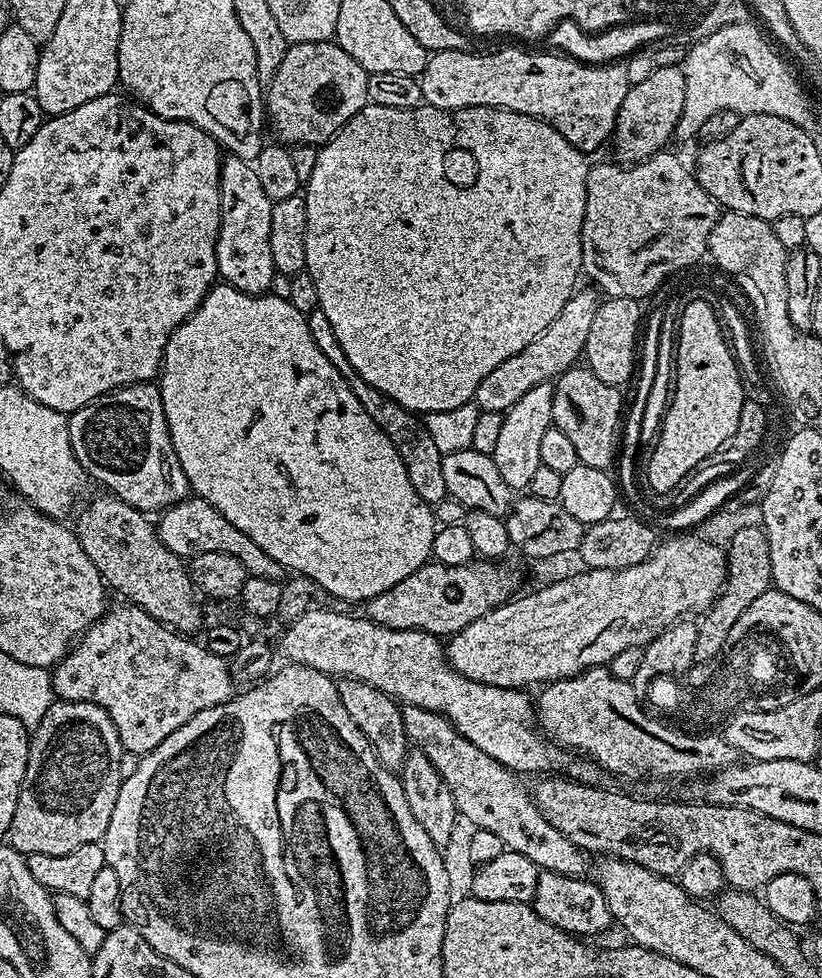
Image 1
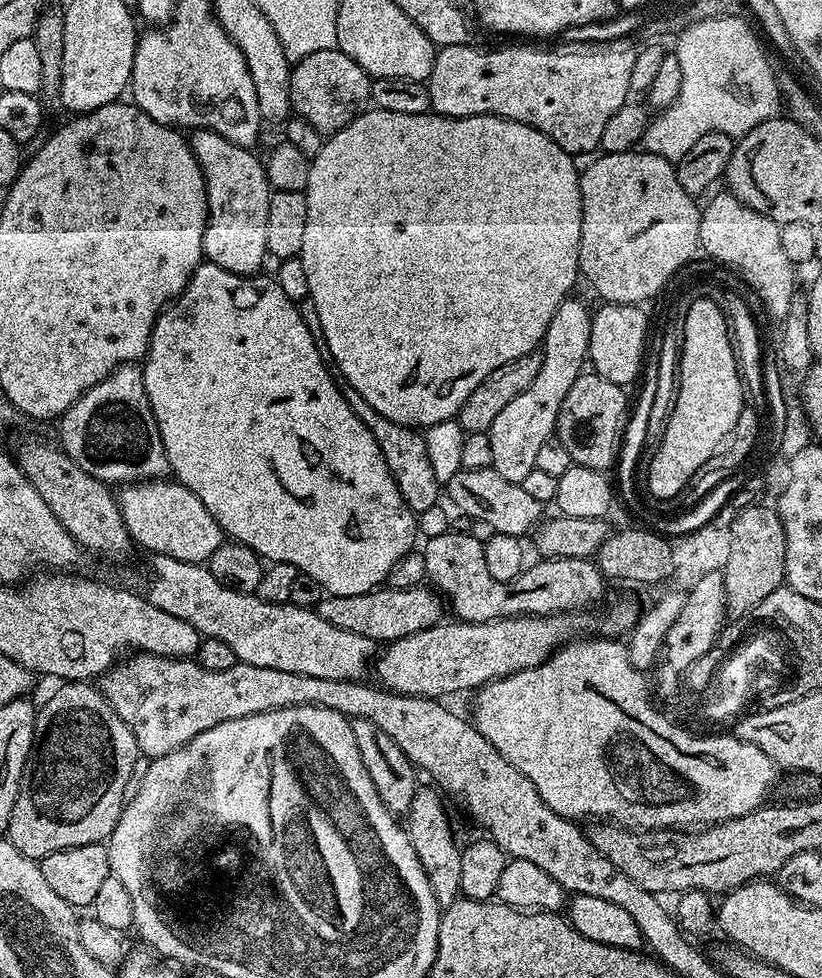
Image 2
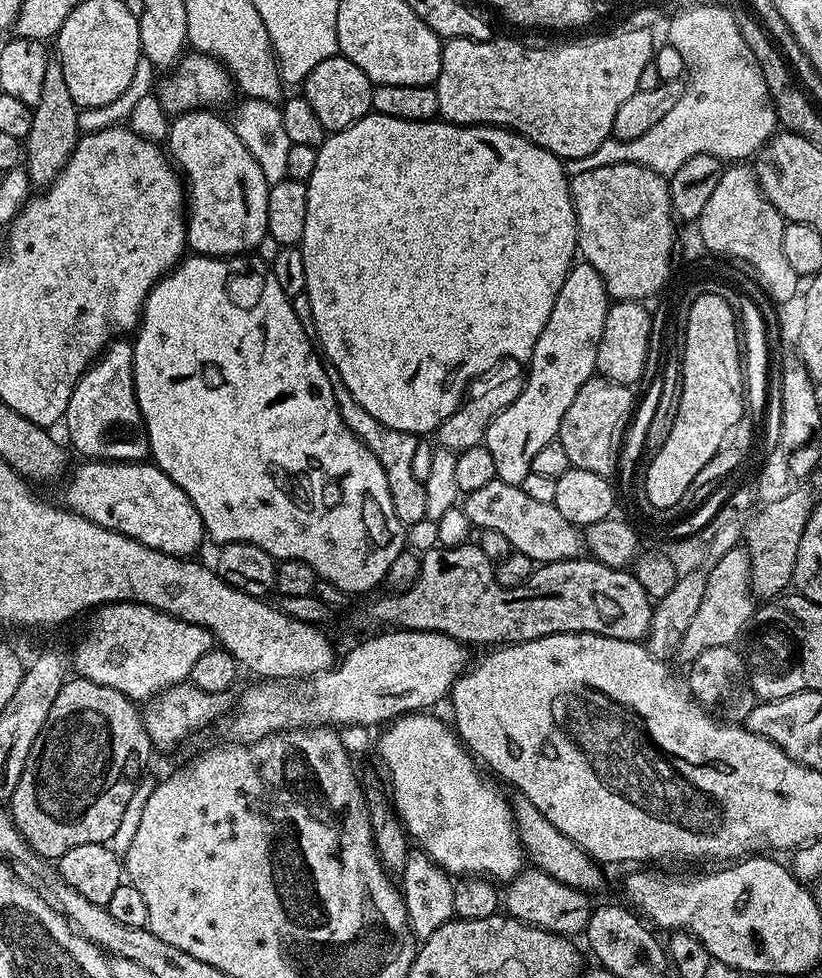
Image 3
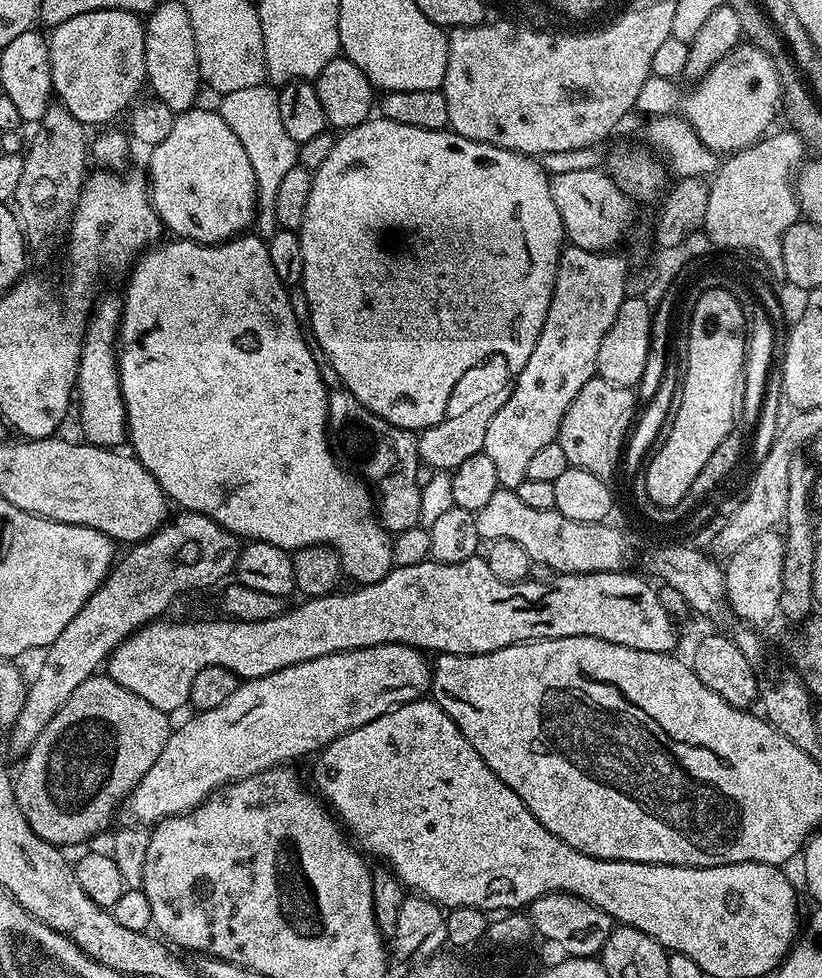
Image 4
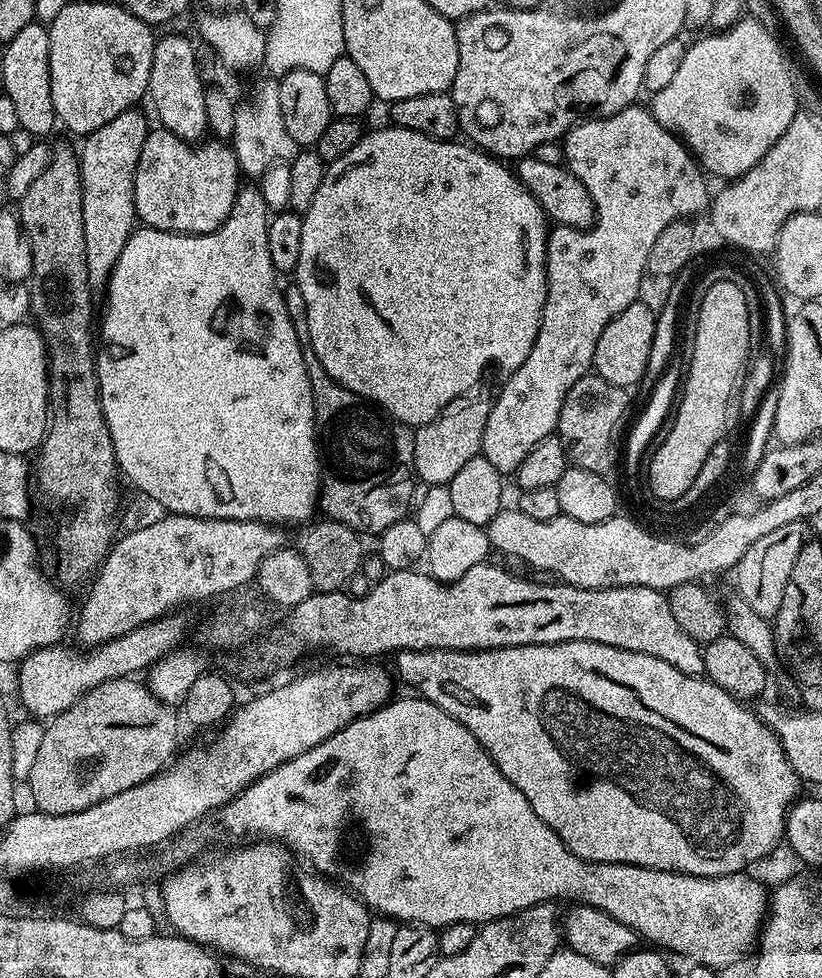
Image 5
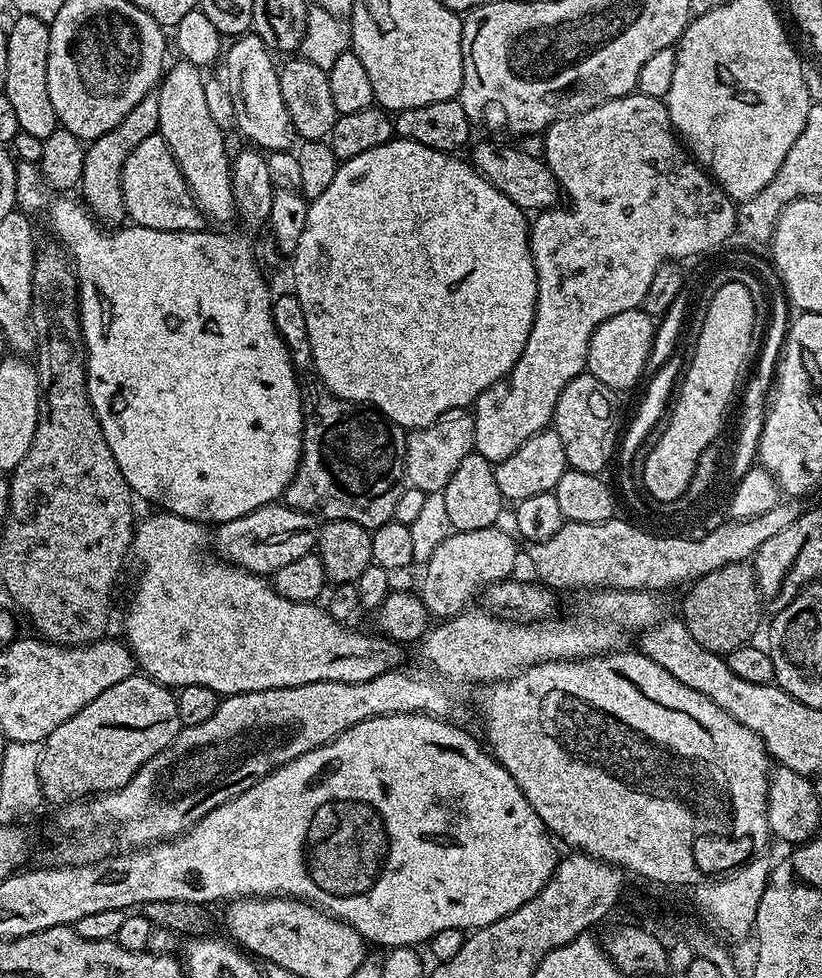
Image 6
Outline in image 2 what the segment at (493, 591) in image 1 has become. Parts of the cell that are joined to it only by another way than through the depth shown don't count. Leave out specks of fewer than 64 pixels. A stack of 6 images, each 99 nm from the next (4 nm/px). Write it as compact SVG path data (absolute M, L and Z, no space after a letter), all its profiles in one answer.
M381 586L366 594L325 595L319 600L314 611L326 622L338 626L342 630L350 630L350 634L362 634L377 642L401 640L410 634L418 634L418 630L426 630L430 626L441 623L446 604L439 592L431 586L425 588L388 588Z

